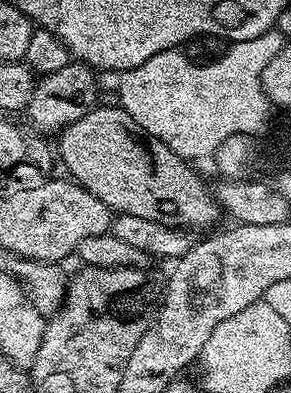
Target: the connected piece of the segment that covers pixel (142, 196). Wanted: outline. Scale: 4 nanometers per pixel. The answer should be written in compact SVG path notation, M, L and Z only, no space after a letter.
M119 104L93 106L90 112L86 112L86 116L82 116L82 120L74 120L74 124L59 131L59 138L58 158L59 161L60 158L64 161L71 181L79 184L86 192L98 196L98 200L102 200L102 204L106 204L117 215L142 216L142 220L179 226L180 229L189 232L211 231L215 227L212 225L222 218L215 193L196 175L196 170L192 167L195 165L189 159L176 155L162 140L146 135L134 122L133 116L130 116L130 113Z

